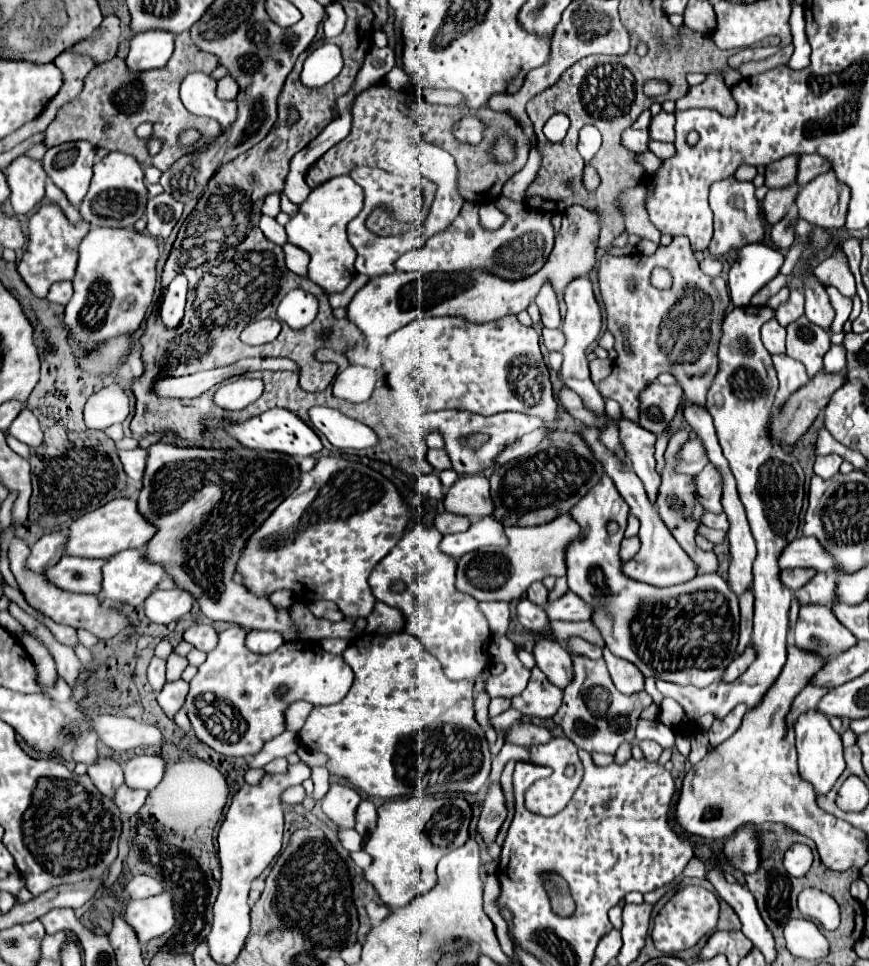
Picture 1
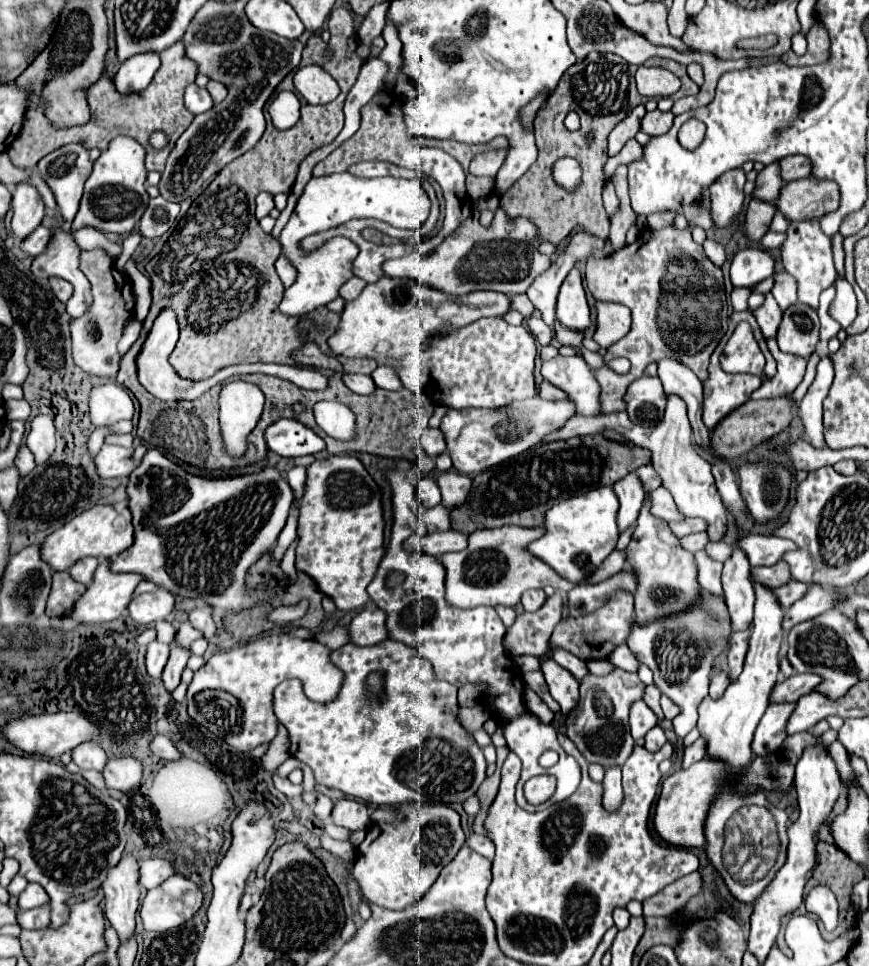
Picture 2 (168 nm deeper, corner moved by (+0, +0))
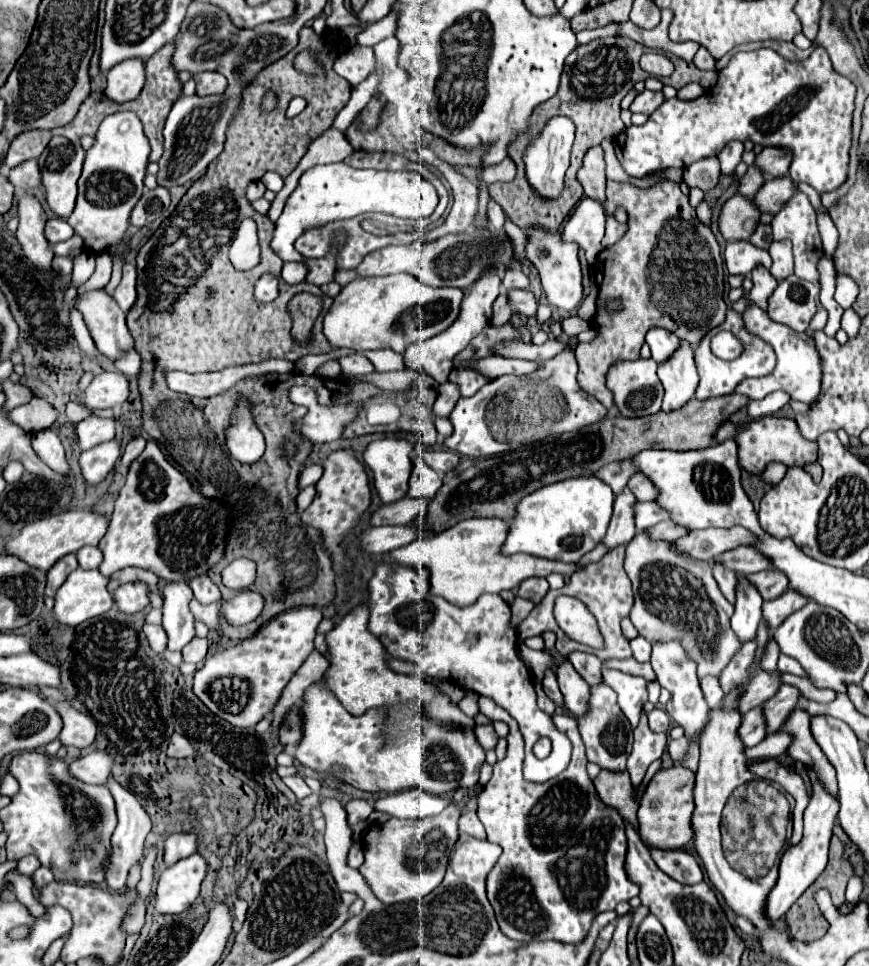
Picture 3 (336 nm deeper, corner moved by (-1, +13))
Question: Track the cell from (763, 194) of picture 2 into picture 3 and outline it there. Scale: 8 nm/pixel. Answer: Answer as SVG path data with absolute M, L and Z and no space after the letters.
M750 166L748 172L740 178L740 194L746 198L754 198L754 194L760 190L760 186L766 182L764 172L758 166Z

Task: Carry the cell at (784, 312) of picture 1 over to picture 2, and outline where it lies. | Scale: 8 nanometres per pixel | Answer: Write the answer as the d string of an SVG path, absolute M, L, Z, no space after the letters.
M777 271L773 275L773 279L775 279L775 283L773 283L771 293L775 295L779 307L787 309L789 305L797 303L797 283L795 283L795 277L789 275L787 271Z

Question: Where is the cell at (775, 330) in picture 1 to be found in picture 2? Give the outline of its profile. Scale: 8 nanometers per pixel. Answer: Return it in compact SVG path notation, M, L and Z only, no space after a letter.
M765 293L763 305L757 307L757 309L753 311L753 315L755 315L755 319L757 319L757 323L759 323L765 339L775 337L777 327L779 327L779 323L781 323L781 309L779 309L779 305L775 303L775 297L773 297L771 293Z

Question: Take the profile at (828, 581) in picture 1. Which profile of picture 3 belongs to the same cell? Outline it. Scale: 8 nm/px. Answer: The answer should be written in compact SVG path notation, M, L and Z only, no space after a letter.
M776 568L766 570L766 572L750 574L748 580L760 590L764 600L774 600L774 598L782 596L788 590L788 578L786 578L786 574L776 570Z

